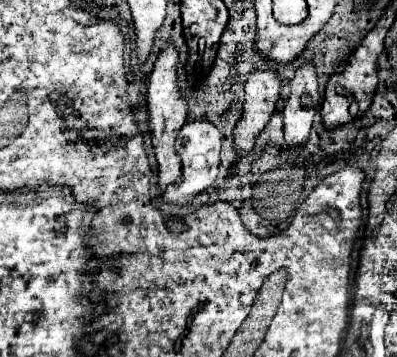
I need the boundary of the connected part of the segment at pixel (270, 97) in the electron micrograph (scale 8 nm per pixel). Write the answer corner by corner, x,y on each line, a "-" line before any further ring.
255,68
245,82
245,108
241,122
235,126
235,148
239,154
253,148
255,136
265,128
279,100
281,76
275,70

